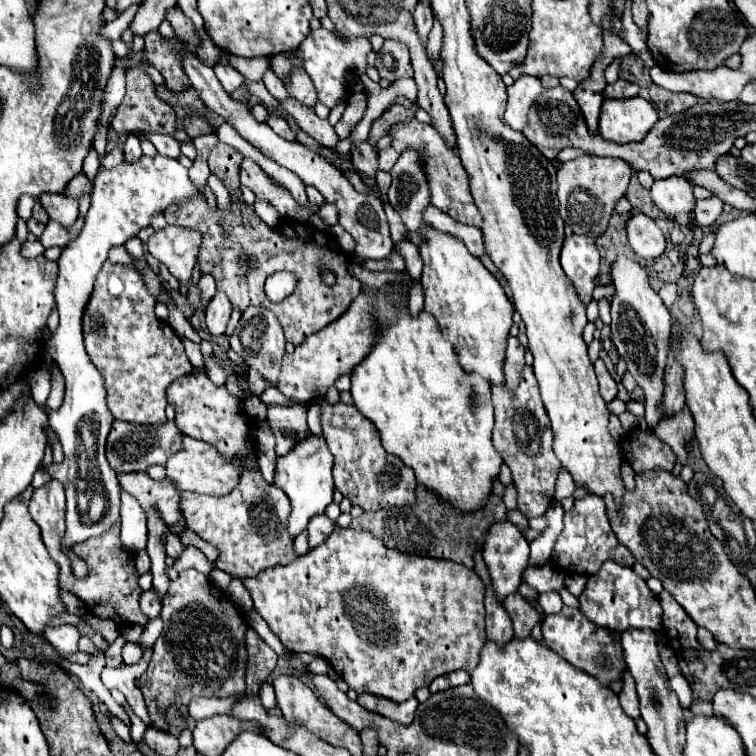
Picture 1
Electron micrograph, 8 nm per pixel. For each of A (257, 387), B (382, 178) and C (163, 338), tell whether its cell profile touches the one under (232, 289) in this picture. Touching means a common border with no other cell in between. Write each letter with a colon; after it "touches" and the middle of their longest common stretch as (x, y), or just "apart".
A: apart
B: apart
C: apart

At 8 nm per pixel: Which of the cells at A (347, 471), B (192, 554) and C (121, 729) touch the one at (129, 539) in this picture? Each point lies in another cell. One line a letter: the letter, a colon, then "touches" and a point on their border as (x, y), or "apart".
A: apart
B: apart
C: apart

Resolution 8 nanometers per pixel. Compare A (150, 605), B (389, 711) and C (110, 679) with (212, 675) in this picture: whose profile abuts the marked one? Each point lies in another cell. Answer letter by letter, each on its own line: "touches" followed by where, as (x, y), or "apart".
A: touches (160, 608)
B: apart
C: touches (147, 664)

